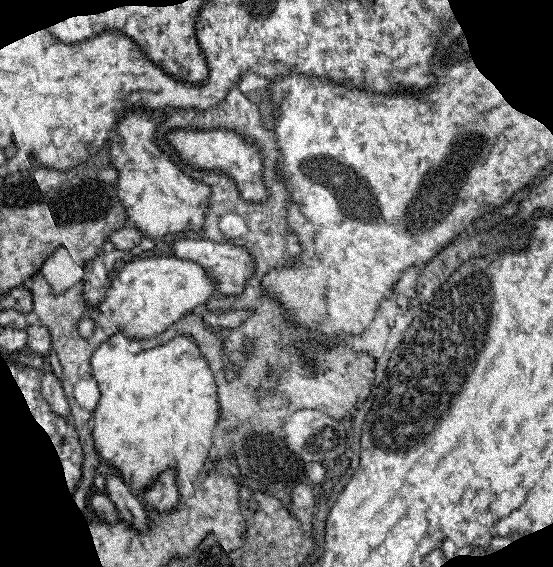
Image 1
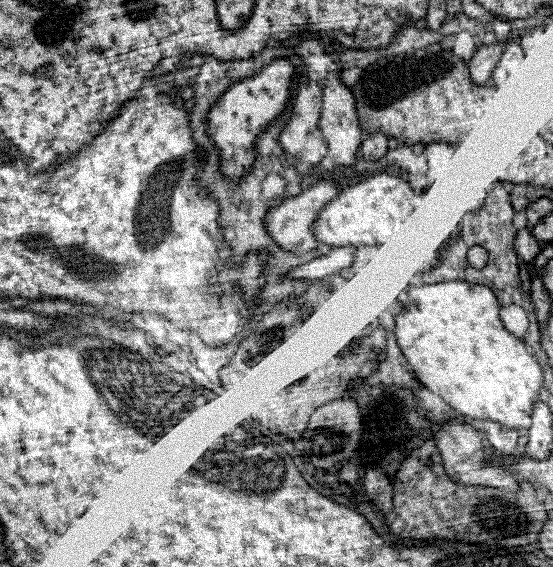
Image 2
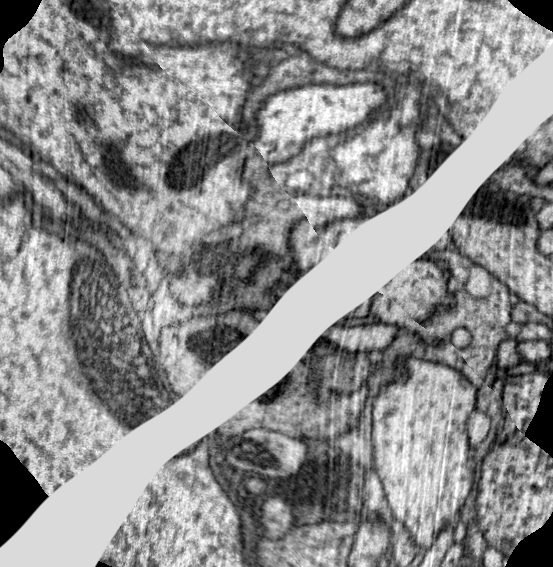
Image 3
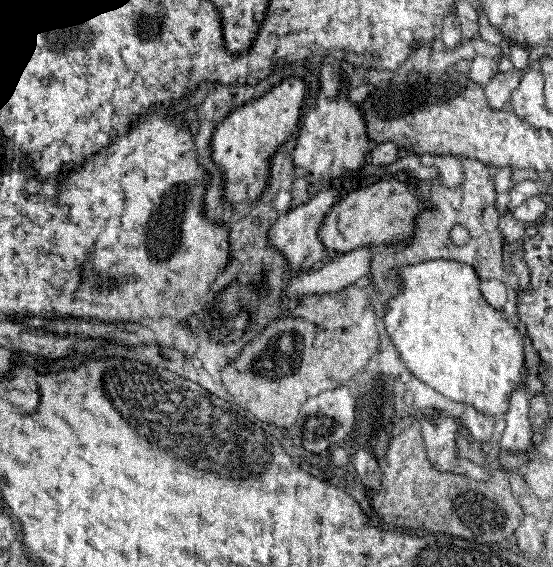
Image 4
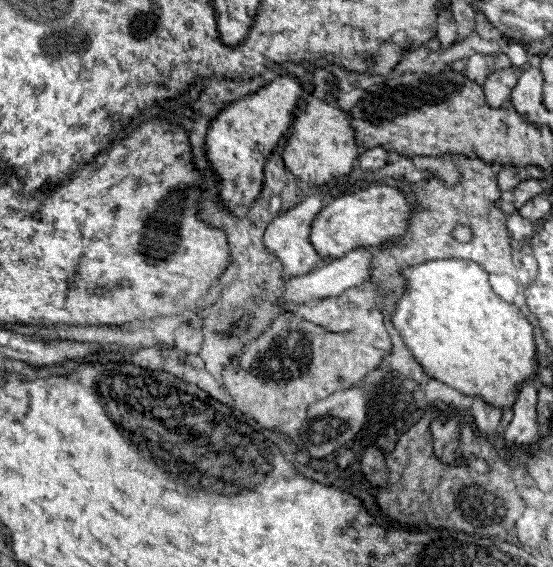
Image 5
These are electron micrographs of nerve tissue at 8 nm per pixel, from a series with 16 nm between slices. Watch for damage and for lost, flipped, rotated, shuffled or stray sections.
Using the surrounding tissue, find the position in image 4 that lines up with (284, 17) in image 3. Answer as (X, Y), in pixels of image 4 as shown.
(181, 61)

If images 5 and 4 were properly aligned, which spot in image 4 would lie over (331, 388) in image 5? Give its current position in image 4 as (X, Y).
(321, 386)

